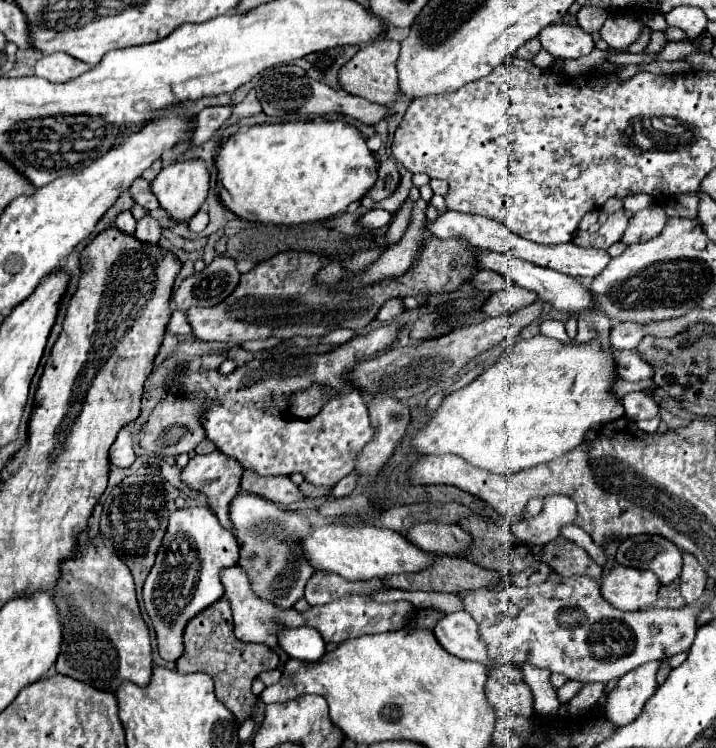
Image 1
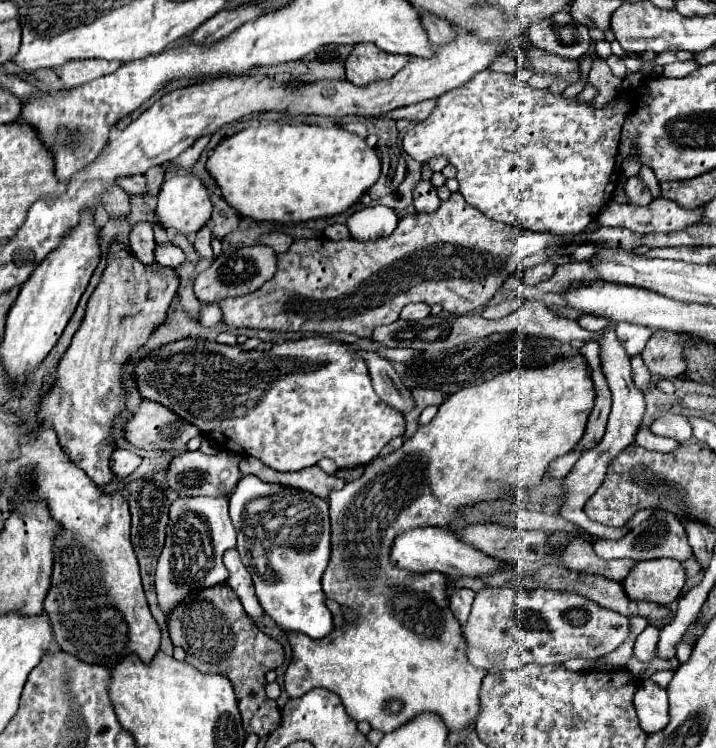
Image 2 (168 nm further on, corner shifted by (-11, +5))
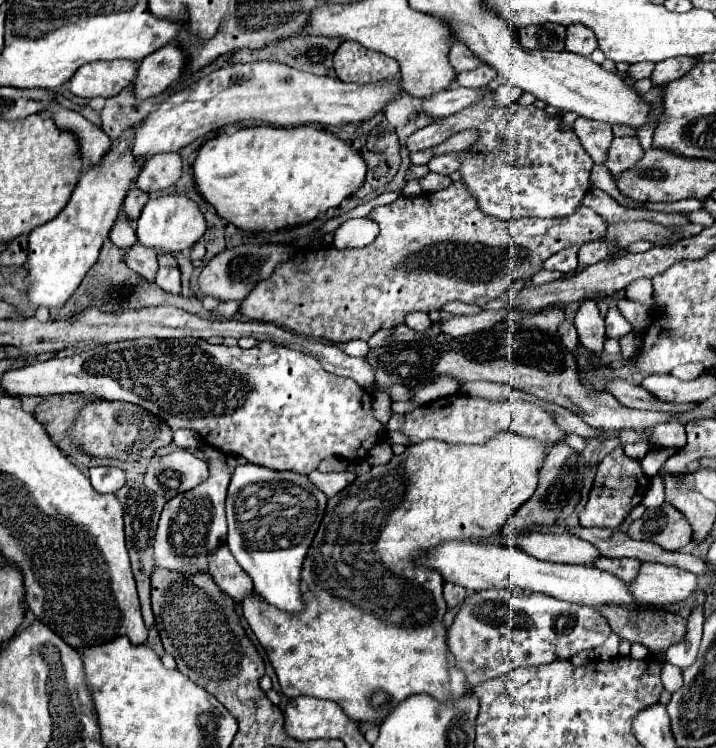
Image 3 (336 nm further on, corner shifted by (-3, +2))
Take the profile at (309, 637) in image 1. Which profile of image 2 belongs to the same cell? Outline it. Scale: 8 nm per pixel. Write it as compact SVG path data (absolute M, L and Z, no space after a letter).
M243 475L229 503L231 519L237 529L237 551L253 577L265 613L285 631L299 631L311 639L327 637L333 627L333 617L321 589L321 575L331 553L327 501L303 489L265 483L255 475Z

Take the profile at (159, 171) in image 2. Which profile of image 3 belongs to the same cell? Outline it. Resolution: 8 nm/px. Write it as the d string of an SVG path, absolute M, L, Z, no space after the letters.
M131 186L129 192L127 192L127 198L123 202L123 212L127 216L131 216L131 220L135 220L135 218L139 218L139 214L141 214L143 206L147 204L147 200L149 200L147 192L139 190L137 186Z

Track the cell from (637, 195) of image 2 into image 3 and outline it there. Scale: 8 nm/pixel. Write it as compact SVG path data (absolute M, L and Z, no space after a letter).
M615 138L609 148L609 158L605 166L611 170L613 176L621 176L625 170L635 166L643 158L643 150L637 138Z

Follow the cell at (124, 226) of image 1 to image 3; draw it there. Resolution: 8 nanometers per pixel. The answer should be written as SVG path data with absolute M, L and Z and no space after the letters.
M137 242L137 244L133 244L131 248L125 250L125 262L143 280L147 280L147 282L155 280L155 272L159 268L155 248L147 248L147 246L143 246L143 244Z

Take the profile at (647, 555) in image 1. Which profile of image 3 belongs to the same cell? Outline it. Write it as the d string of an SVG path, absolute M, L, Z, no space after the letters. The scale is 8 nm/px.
M667 502L635 520L627 532L633 540L649 538L667 552L679 552L691 542L691 526L683 520L683 514L671 508Z

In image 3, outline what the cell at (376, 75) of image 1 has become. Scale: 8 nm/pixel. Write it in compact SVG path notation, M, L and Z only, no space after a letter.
M343 42L335 56L333 56L333 66L337 72L337 78L343 82L379 82L387 76L397 76L399 74L399 64L393 58L387 58L379 52L367 50L357 42Z

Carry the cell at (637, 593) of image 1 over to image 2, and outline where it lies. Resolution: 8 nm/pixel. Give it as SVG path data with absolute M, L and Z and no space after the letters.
M651 559L635 563L631 573L623 581L623 589L633 601L669 605L681 595L685 581L685 567L679 561Z

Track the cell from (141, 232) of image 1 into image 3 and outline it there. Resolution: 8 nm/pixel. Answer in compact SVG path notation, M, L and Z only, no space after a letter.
M159 266L155 284L161 286L163 290L171 292L171 294L179 294L179 292L181 292L181 274L179 274L179 268L165 268L165 266Z

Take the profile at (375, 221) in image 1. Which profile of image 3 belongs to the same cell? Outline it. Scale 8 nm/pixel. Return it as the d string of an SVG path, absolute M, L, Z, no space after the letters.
M349 218L335 230L335 248L363 248L369 246L379 236L379 224L365 218Z

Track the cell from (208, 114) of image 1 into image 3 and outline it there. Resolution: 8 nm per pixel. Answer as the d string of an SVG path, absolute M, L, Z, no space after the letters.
M159 154L145 160L141 174L137 178L137 186L145 192L161 192L175 184L183 172L183 160L175 154Z

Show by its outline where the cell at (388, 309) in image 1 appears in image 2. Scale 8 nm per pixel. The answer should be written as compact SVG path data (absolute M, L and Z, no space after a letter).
M409 303L401 311L401 319L417 321L417 319L425 319L429 313L431 313L431 307L427 303Z

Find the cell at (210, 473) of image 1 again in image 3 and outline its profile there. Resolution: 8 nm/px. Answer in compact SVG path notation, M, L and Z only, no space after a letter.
M175 450L167 456L153 456L145 472L145 486L171 500L209 478L209 466L189 450Z

